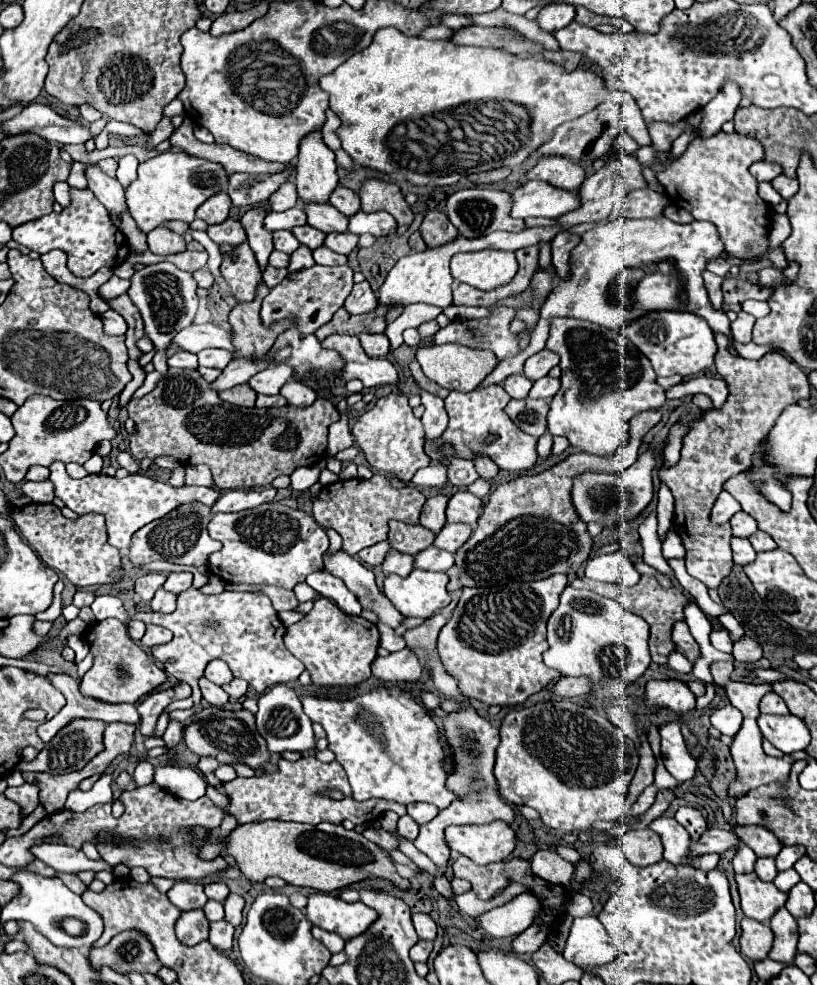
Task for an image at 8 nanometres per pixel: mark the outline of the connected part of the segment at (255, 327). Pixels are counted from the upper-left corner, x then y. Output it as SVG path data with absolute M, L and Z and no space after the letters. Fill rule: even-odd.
M261 281L255 293L255 299L249 303L237 303L229 313L229 325L231 325L231 341L233 341L233 359L251 359L251 361L263 361L267 351L271 349L275 337L283 333L283 323L293 327L293 319L283 319L273 323L269 329L259 319L259 307L263 297L269 293L269 287Z

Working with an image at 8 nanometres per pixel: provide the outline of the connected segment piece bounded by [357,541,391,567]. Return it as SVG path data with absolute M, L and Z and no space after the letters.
M381 541L381 543L377 543L377 545L371 545L371 547L363 549L363 551L359 551L357 557L359 557L363 563L367 563L367 565L373 567L373 565L381 565L381 563L383 563L383 559L385 559L387 553L389 553L389 549L391 549L389 541Z

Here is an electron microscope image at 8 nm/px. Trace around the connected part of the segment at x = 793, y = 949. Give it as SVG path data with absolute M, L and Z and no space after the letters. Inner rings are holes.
M781 907L773 917L771 917L771 929L775 933L773 949L769 951L769 959L781 961L781 963L793 963L795 953L797 953L797 919Z

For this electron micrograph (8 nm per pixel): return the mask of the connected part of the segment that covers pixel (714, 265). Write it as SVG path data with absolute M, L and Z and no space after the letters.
M719 257L719 259L711 261L711 263L707 265L707 269L709 269L711 273L719 275L719 277L725 277L725 275L729 273L729 267L735 265L735 263L737 263L737 259L723 259L723 257Z

